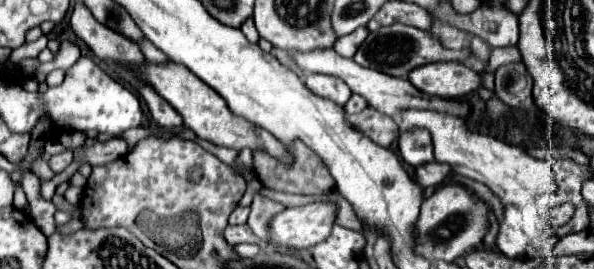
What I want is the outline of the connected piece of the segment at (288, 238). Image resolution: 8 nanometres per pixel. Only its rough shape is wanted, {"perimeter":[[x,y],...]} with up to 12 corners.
{"perimeter":[[334,202],[286,208],[270,238],[308,250],[330,236]]}

